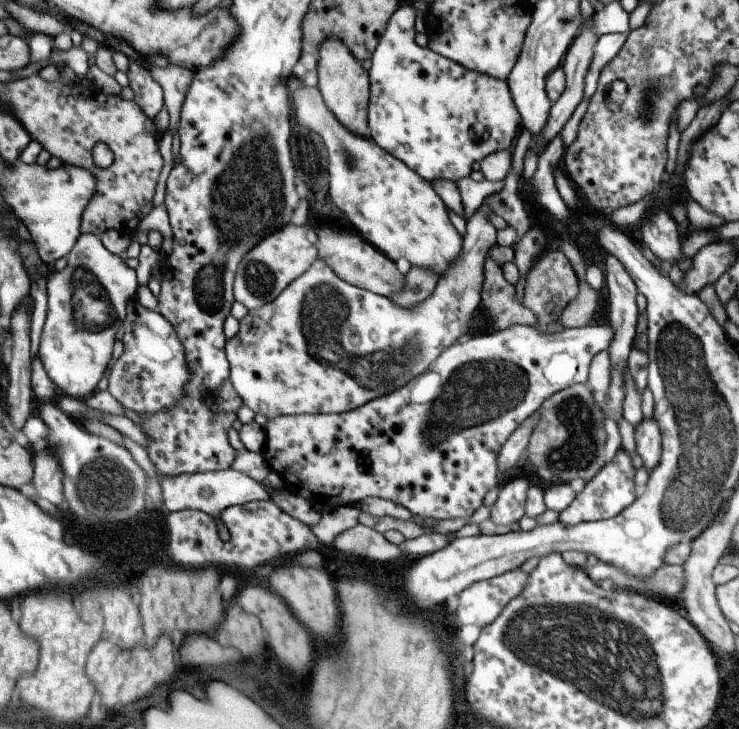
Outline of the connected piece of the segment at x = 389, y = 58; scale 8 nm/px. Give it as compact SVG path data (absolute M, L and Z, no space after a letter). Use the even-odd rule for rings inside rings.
M397 7L387 19L370 58L368 73L367 136L375 144L415 171L422 179L452 180L467 177L471 164L491 153L511 149L521 131L520 114L513 104L506 81L467 70L443 55L419 47L413 41L414 9Z

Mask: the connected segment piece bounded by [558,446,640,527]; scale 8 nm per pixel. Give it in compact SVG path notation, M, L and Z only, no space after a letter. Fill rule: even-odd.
M620 446L613 457L608 458L606 463L599 469L593 478L584 483L584 487L571 504L558 512L558 522L565 527L579 523L600 521L619 514L626 506L629 506L640 490L633 483L633 475L636 469L631 465L631 457Z

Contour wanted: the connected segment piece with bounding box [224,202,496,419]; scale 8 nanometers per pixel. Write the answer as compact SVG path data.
M483 203L477 209L469 221L465 223L465 233L462 235L462 248L459 251L458 258L453 259L446 271L437 279L431 294L421 302L409 304L412 307L403 307L396 305L389 297L384 297L374 292L362 289L344 280L341 280L319 257L317 257L305 272L291 281L279 294L268 303L248 310L246 315L238 320L238 331L224 344L225 358L228 362L229 380L233 390L242 400L245 406L248 406L254 414L263 414L264 417L271 418L281 415L300 415L301 413L340 413L345 412L370 400L384 397L385 395L403 388L408 382L411 382L416 376L419 376L427 367L439 356L443 349L453 345L455 341L463 340L468 337L470 328L470 319L477 313L480 301L480 290L484 279L484 258L485 253L495 243L495 232L493 225L486 219L487 214L493 213L490 208Z

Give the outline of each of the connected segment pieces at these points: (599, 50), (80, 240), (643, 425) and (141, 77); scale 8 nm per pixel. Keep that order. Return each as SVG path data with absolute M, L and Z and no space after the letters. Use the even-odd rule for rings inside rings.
M607 33L598 36L593 47L592 59L584 76L584 89L582 99L589 100L596 89L596 82L603 66L605 66L621 48L626 35Z
M80 234L66 254L65 267L46 276L46 315L36 354L40 358L56 394L82 400L93 394L111 358L111 349L119 335L119 324L126 315L126 303L135 297L138 282L135 271L122 263L123 257L111 254L92 234Z
M642 418L634 427L636 452L648 472L657 464L661 454L661 437L656 420Z
M128 59L128 67L125 72L128 86L134 93L133 102L141 109L141 112L153 119L163 106L162 88L150 77L150 72Z

